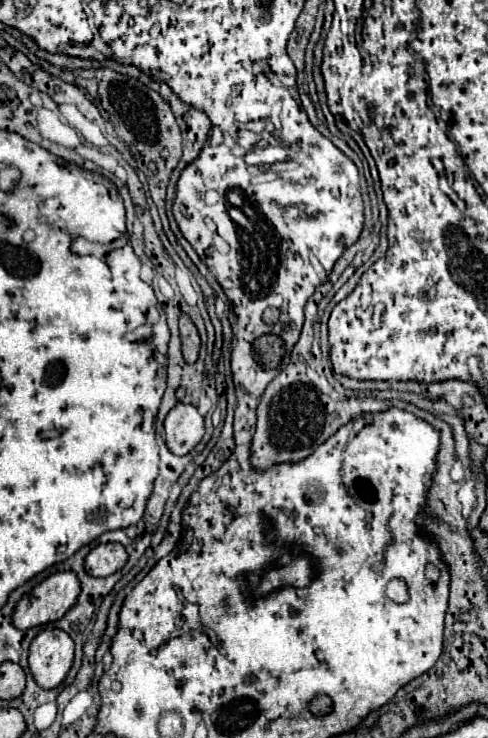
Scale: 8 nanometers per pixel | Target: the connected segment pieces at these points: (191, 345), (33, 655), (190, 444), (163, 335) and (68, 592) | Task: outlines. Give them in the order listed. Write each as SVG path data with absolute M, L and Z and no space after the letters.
M180 315L180 339L182 339L182 355L186 363L194 363L200 351L198 331L188 315Z
M44 629L30 645L30 671L42 689L58 687L72 667L74 641L62 629Z
M178 403L164 419L166 445L174 455L190 453L204 435L204 417L194 405Z
M160 315L160 321L154 325L154 333L156 333L156 349L160 353L166 353L168 349L168 339L170 339L170 331L166 325L166 317Z
M54 573L16 603L12 613L12 625L26 631L30 627L62 619L64 613L76 603L78 595L80 581L76 573Z

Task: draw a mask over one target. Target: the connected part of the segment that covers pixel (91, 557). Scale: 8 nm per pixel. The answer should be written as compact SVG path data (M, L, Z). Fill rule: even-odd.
M100 543L84 559L84 569L90 577L108 577L124 567L128 553L120 543Z

